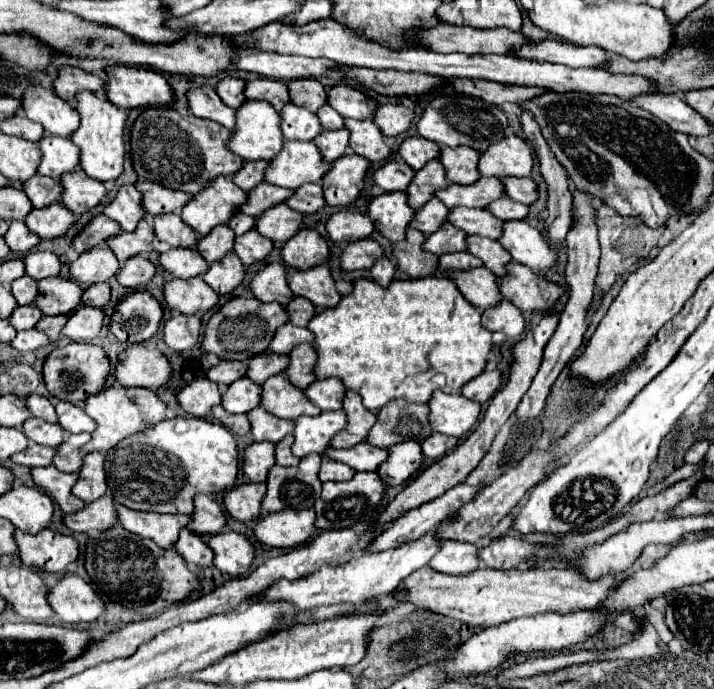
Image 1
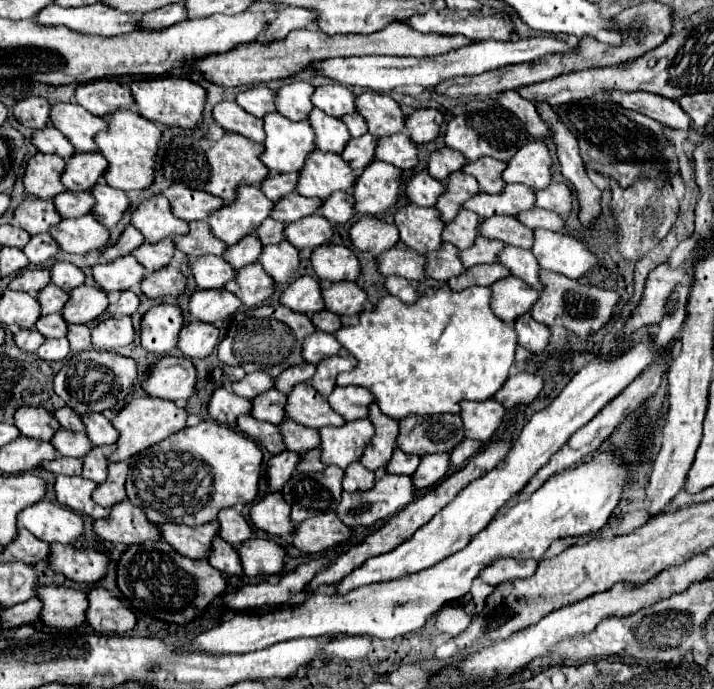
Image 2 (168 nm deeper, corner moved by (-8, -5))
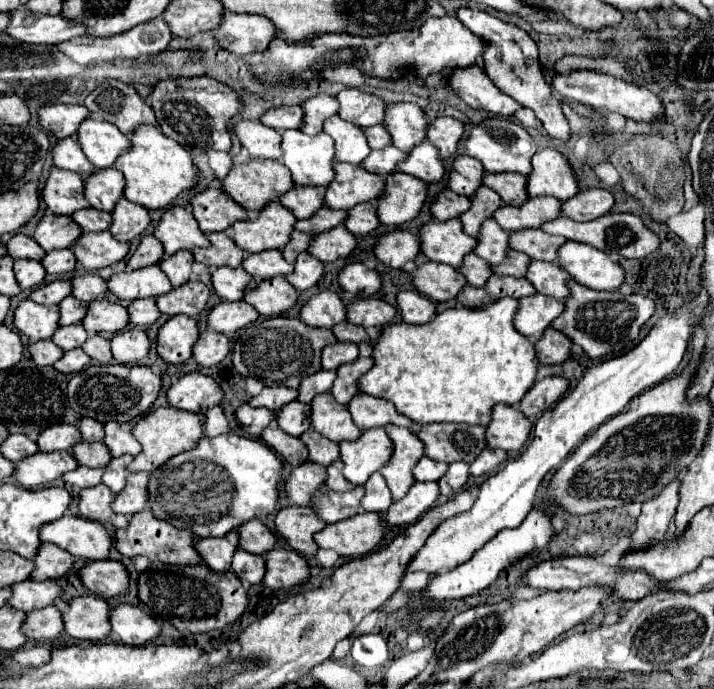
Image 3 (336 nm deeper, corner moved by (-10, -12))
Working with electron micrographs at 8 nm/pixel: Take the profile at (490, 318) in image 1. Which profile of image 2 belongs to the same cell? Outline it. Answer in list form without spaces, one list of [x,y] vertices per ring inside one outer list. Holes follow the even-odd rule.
[[[524,315],[516,321],[516,333],[518,343],[532,353],[542,353],[550,343],[550,329],[538,321],[534,321],[530,315]]]

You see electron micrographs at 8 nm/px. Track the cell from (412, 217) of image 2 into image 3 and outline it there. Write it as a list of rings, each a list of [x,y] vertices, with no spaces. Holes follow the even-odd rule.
[[[458,218],[448,222],[426,222],[420,226],[416,236],[422,244],[420,250],[428,260],[450,264],[454,268],[462,264],[462,258],[474,248],[476,242],[472,236],[462,232]]]

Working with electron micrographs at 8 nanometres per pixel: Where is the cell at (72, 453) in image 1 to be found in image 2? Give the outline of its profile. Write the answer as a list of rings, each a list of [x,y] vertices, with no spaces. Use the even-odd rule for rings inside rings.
[[[104,445],[104,447],[94,447],[86,457],[84,457],[84,471],[82,477],[92,479],[96,483],[104,483],[108,477],[108,459],[116,451],[116,445]]]

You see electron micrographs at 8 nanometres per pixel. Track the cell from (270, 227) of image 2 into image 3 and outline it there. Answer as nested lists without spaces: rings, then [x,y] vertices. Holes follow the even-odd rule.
[[[294,230],[290,234],[290,240],[288,244],[282,248],[282,256],[292,264],[294,262],[294,256],[298,256],[298,252],[304,252],[308,248],[308,242],[310,242],[310,236],[300,232],[300,230]]]

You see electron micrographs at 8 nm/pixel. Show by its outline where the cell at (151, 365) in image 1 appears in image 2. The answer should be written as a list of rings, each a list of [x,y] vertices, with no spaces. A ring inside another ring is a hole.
[[[162,357],[150,371],[144,391],[152,397],[170,401],[188,401],[196,391],[196,367],[186,357]]]

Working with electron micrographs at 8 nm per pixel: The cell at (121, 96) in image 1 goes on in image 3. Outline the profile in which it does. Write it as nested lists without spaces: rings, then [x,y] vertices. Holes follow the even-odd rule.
[[[206,76],[164,80],[164,84],[166,86],[156,86],[152,92],[152,108],[156,112],[160,130],[182,146],[228,152],[232,140],[228,136],[226,124],[242,108],[238,94],[230,86],[220,84]]]

